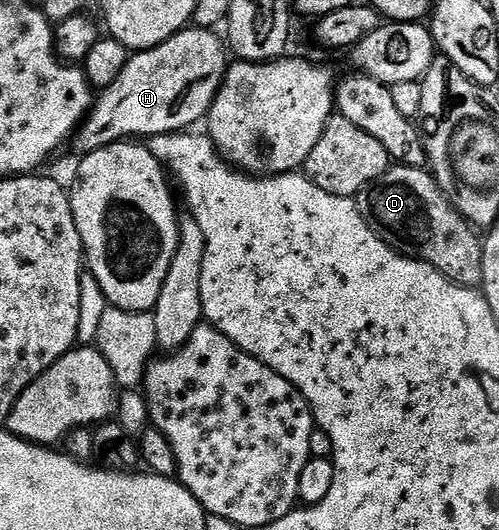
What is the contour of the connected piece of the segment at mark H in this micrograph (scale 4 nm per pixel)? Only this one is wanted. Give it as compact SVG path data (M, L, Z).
M189 26L150 50L129 55L118 78L95 97L91 112L74 133L80 154L129 138L182 132L196 126L199 120L201 123L212 108L224 73L230 67L225 41L216 35L215 31Z

